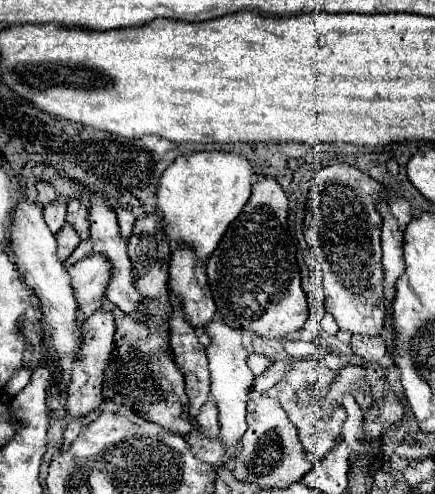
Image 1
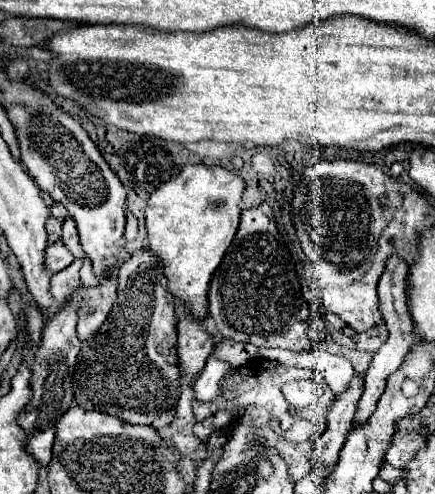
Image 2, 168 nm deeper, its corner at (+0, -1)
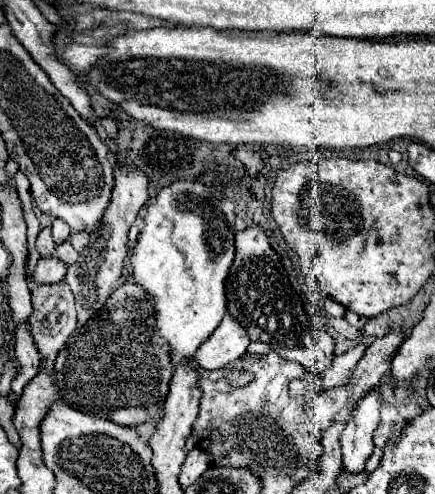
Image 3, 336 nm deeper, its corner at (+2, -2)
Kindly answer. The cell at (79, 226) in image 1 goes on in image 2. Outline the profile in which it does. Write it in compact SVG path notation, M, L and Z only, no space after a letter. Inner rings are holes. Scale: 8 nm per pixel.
M70 217L62 225L62 243L66 245L66 249L70 249L70 253L76 259L82 259L84 257L82 245L80 245L80 237L78 237L78 229L76 229L76 225L74 225L74 221Z

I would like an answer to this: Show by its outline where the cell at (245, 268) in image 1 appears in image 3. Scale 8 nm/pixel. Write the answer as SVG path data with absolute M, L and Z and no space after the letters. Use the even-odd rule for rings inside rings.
M250 226L236 234L236 258L226 278L226 302L226 312L244 326L252 342L268 344L282 358L300 362L310 372L316 370L314 374L324 372L332 362L334 338L324 330L320 330L318 338L316 330L310 328L304 304L292 290L282 260L270 246L262 226Z

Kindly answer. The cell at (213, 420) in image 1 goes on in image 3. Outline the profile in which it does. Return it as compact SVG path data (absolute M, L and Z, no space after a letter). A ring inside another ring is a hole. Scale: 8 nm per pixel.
M226 314L212 336L196 350L194 360L204 370L222 370L238 360L246 352L248 344L250 340L244 334L244 328Z

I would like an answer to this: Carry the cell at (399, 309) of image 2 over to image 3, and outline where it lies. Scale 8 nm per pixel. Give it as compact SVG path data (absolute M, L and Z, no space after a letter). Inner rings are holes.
M378 384L358 402L340 434L342 462L348 472L364 472L364 464L374 450L372 436L380 422L380 406L382 394Z

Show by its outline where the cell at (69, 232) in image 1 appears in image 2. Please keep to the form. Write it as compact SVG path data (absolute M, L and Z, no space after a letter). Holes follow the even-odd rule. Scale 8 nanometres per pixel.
M56 241L54 245L46 247L46 269L50 269L50 273L58 273L62 269L66 269L70 263L74 261L72 253L64 247L62 241Z

